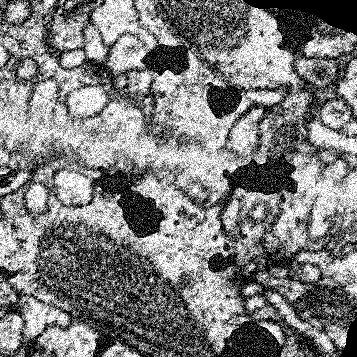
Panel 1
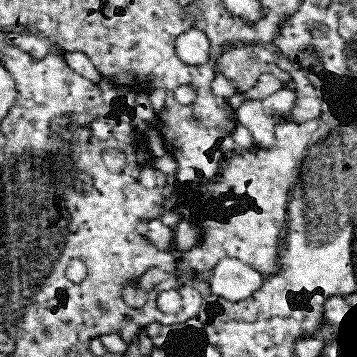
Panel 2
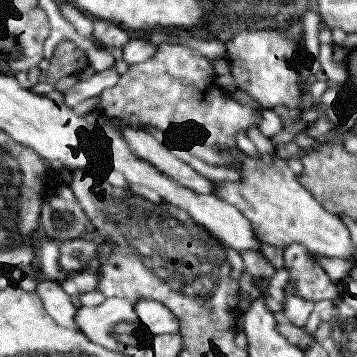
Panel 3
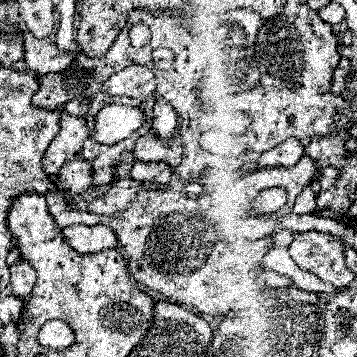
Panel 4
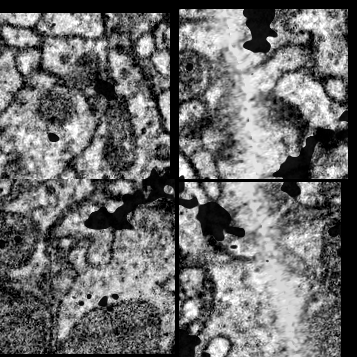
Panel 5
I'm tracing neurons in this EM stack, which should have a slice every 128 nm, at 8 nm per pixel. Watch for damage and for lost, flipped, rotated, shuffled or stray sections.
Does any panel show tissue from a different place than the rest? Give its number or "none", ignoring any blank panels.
3

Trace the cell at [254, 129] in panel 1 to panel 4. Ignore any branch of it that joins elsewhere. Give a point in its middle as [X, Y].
[87, 240]

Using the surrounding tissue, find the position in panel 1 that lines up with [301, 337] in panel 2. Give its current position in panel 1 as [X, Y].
[326, 106]

